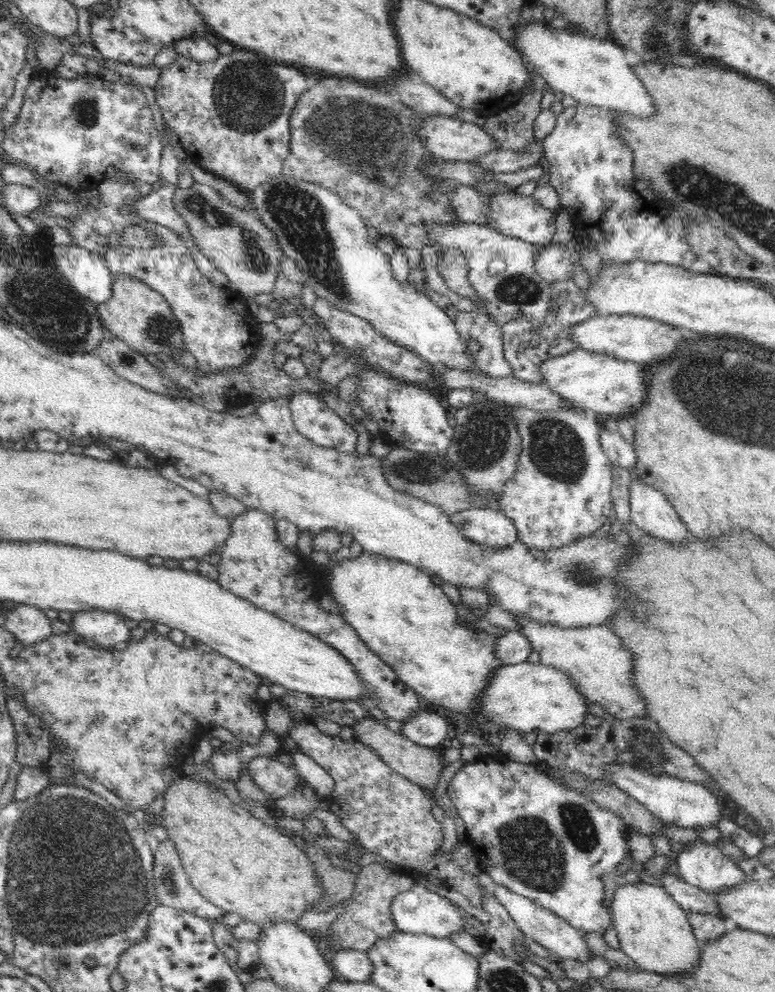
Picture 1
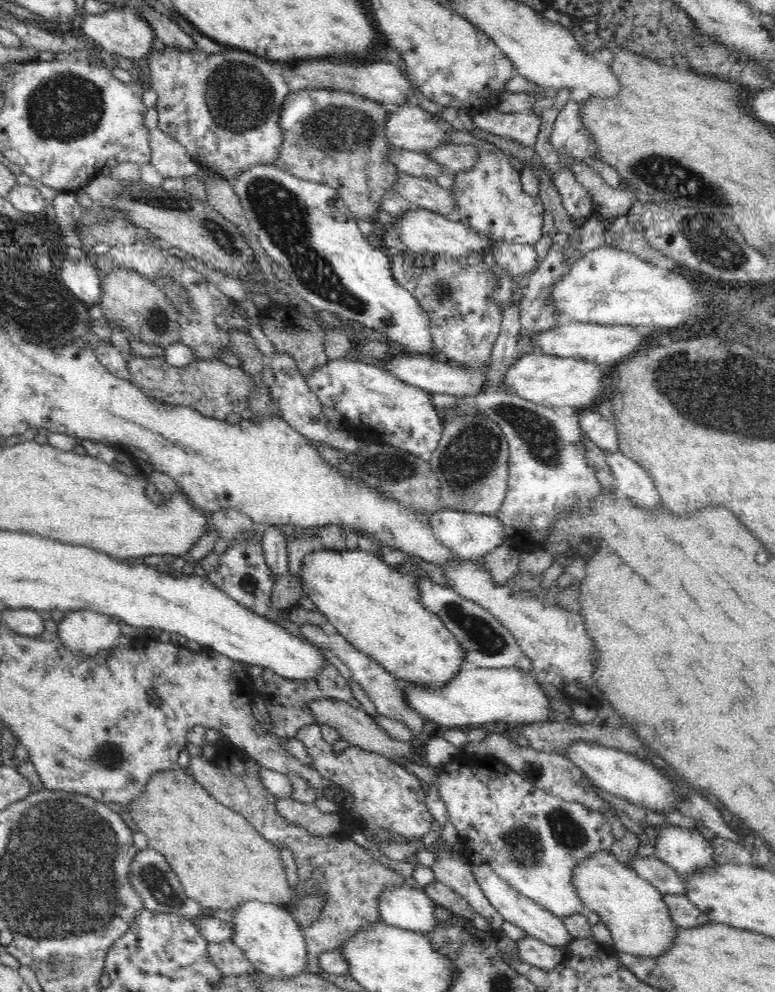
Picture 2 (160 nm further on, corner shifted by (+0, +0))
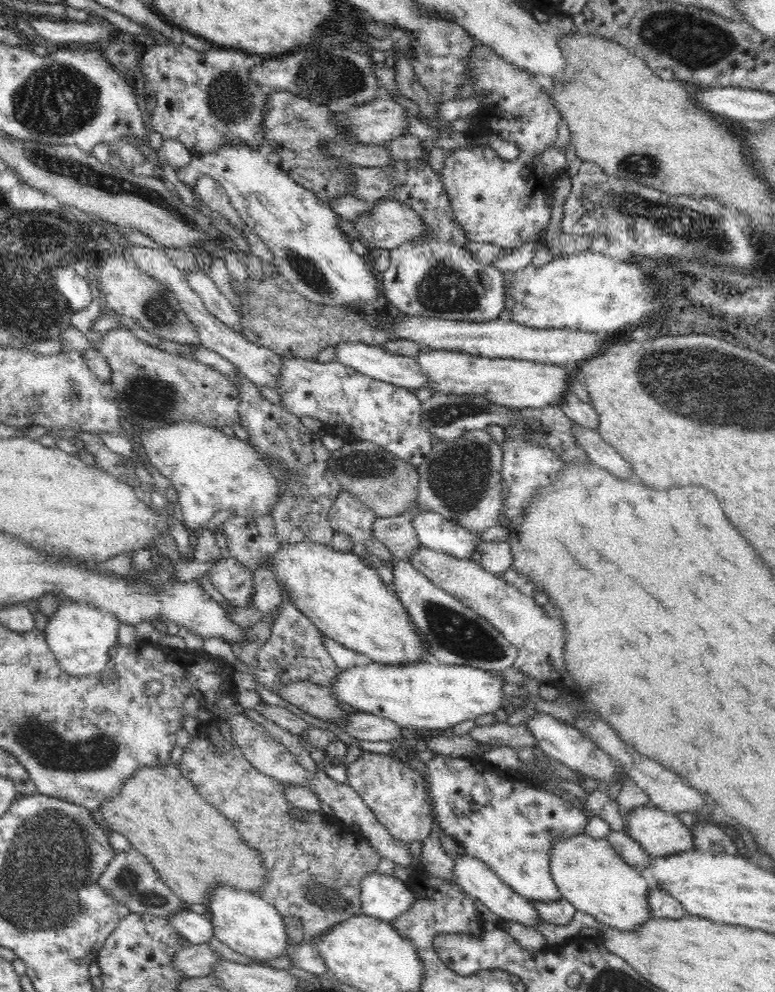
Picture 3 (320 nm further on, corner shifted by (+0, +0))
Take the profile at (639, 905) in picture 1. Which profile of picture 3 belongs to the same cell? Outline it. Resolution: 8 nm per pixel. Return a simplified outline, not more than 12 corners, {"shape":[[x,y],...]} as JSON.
{"shape":[[558,837],[550,872],[618,930],[651,916],[648,883],[604,838]]}

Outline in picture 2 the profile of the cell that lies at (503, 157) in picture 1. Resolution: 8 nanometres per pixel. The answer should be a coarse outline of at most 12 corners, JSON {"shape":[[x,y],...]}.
{"shape":[[450,143],[426,151],[449,171],[470,170],[480,150]]}

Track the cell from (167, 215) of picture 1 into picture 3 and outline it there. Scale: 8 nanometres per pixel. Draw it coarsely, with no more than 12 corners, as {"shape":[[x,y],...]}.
{"shape":[[246,143],[177,177],[224,187],[309,302],[380,298],[340,216]]}

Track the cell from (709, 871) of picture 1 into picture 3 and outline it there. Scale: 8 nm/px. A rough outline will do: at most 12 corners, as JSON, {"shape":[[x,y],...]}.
{"shape":[[652,804],[626,813],[626,835],[650,855],[694,849],[695,837]]}

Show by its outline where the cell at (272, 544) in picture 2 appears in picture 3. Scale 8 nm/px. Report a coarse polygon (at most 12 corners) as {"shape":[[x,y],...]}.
{"shape":[[264,558],[253,574],[250,606],[273,626],[282,589]]}

